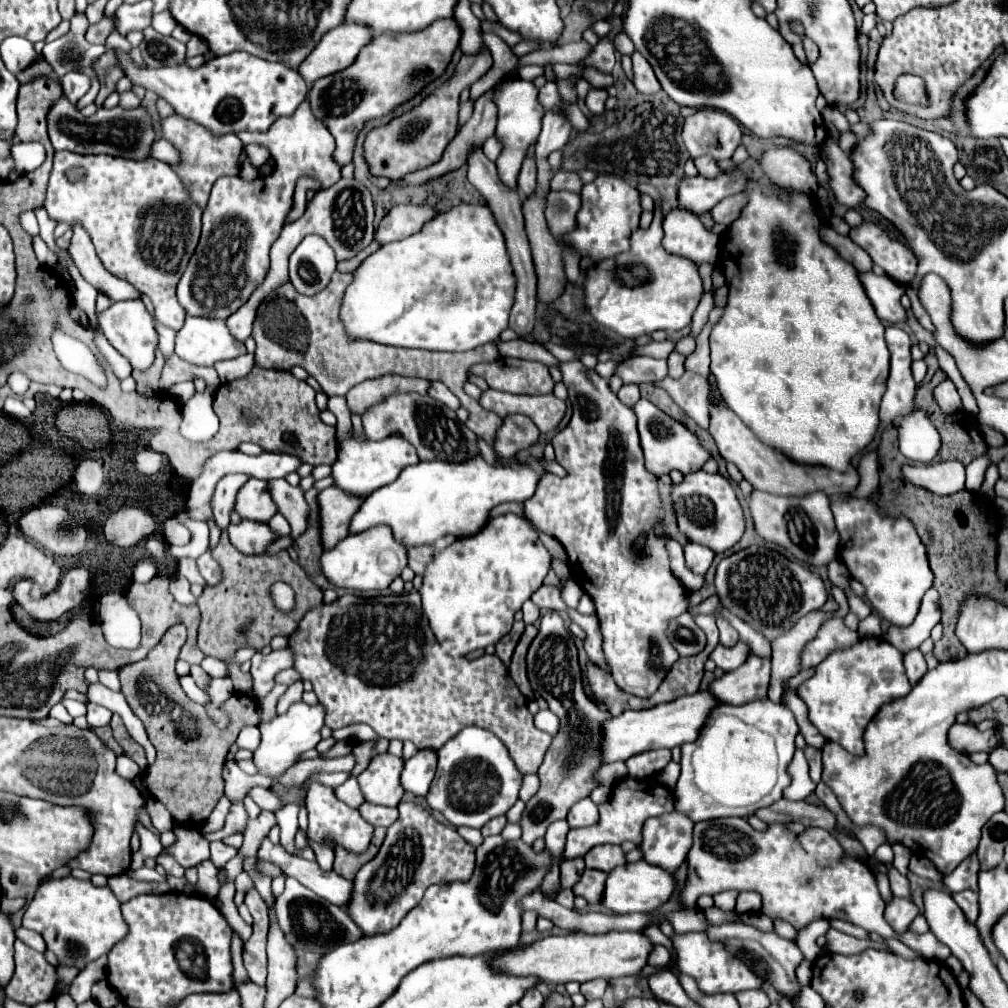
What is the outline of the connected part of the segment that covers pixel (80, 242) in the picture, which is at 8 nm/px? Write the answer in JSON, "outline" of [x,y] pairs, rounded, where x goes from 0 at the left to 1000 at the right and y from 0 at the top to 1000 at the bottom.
{"outline":[[[73,222],[71,228],[73,228],[73,232],[69,238],[67,252],[71,254],[73,262],[77,264],[79,272],[83,274],[83,278],[87,278],[95,288],[99,288],[101,292],[105,292],[111,298],[139,296],[139,292],[135,290],[133,284],[125,282],[125,278],[117,278],[115,274],[105,270],[105,266],[101,264],[101,260],[97,258],[97,254],[93,250],[93,244],[89,240],[87,230],[79,222]]]}

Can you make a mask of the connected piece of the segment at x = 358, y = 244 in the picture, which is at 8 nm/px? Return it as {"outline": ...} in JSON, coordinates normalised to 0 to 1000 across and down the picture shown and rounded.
{"outline":[[[339,177],[329,187],[313,190],[313,194],[306,200],[304,210],[294,220],[282,224],[278,236],[272,240],[272,244],[268,248],[268,268],[266,268],[264,278],[256,284],[256,288],[252,288],[248,298],[224,317],[228,329],[232,329],[232,335],[242,339],[250,331],[250,321],[252,321],[258,300],[268,290],[272,290],[274,286],[278,286],[280,282],[286,280],[286,256],[292,250],[292,246],[300,240],[300,236],[304,236],[306,232],[319,234],[327,242],[327,246],[333,250],[335,260],[351,256],[355,250],[359,250],[371,238],[371,204],[369,204],[367,188],[351,177],[345,177],[345,179]]]}

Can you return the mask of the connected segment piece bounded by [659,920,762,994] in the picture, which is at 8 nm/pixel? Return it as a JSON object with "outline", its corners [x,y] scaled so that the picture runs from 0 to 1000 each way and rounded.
{"outline":[[[658,913],[654,917],[656,924],[666,932],[668,938],[673,944],[673,960],[675,964],[687,968],[692,974],[692,980],[698,986],[728,986],[734,982],[746,982],[746,980],[754,980],[756,972],[748,970],[748,964],[744,964],[744,960],[740,960],[738,956],[734,956],[734,952],[728,952],[720,940],[712,940],[712,937],[704,937],[704,933],[700,933],[698,925],[683,925],[683,927],[672,927],[669,925],[665,915]]]}

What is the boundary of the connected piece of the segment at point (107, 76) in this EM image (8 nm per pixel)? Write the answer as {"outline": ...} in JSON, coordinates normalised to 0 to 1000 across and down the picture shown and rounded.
{"outline":[[[105,52],[97,62],[93,62],[91,67],[97,71],[97,77],[101,79],[101,87],[93,101],[97,107],[101,107],[103,99],[115,89],[115,81],[121,77],[121,67],[117,67],[117,63],[113,63],[113,56],[109,56],[109,52]]]}

